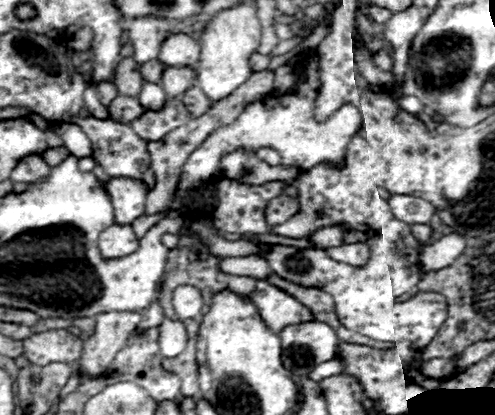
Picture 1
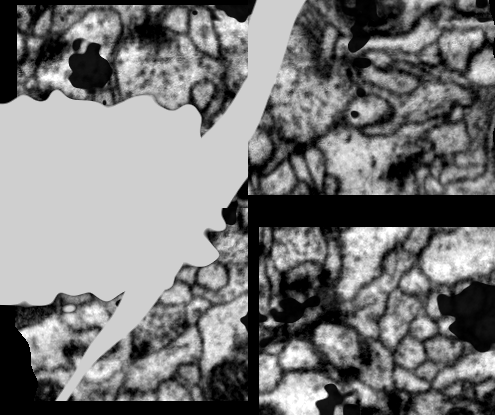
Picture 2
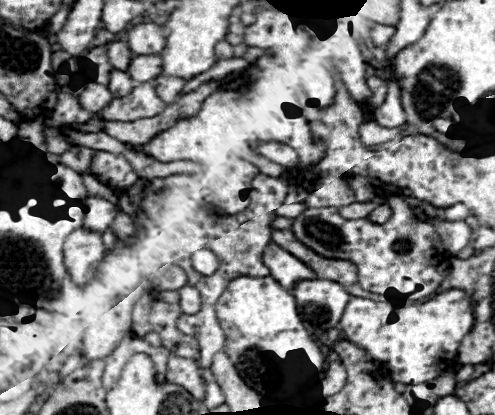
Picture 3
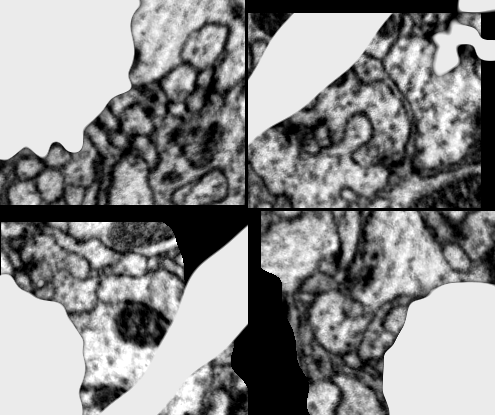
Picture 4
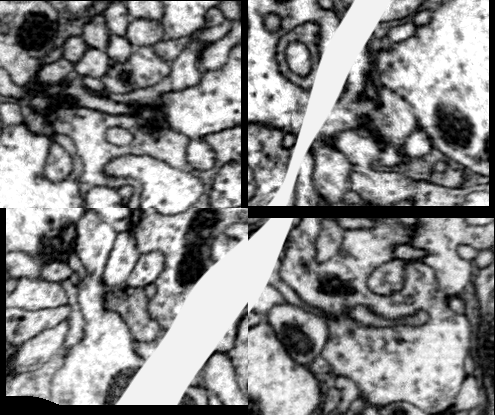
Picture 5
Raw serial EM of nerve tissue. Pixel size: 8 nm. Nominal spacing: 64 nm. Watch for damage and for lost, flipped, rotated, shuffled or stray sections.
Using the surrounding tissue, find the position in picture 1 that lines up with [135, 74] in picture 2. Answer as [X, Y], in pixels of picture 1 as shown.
[384, 318]

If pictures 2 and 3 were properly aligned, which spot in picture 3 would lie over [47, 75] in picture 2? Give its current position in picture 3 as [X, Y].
[411, 371]

